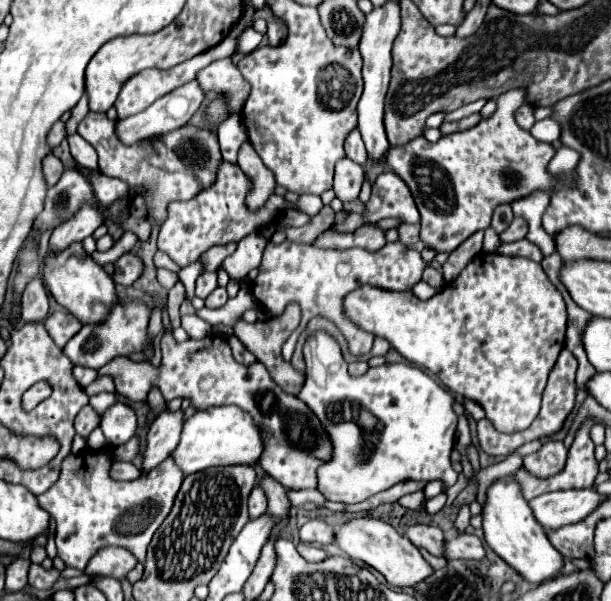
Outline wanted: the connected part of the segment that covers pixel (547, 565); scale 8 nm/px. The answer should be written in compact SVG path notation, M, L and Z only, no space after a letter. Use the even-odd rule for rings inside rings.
M514 476L498 478L486 490L486 502L482 506L482 528L486 526L486 542L488 546L506 560L514 570L520 572L532 584L546 582L560 574L562 554L550 544L544 528L534 518L528 502L522 496L520 484Z

